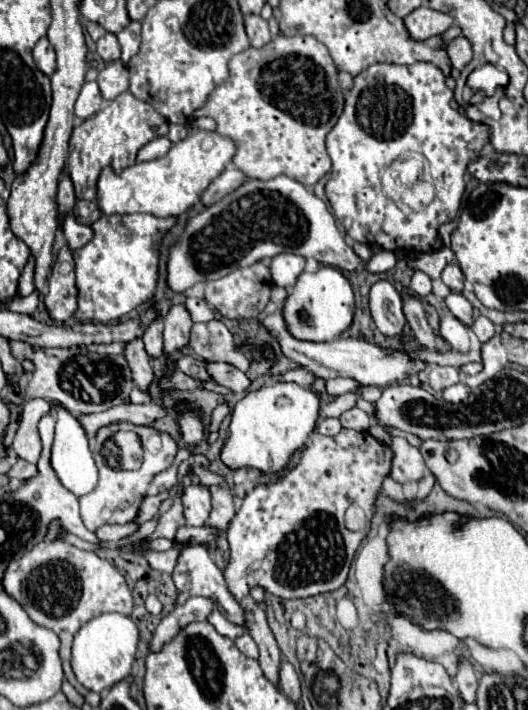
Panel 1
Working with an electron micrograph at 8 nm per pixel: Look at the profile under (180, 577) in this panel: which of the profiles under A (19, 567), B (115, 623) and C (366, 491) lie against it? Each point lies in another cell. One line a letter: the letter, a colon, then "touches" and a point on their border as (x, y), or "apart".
A: apart
B: apart
C: touches (228, 588)

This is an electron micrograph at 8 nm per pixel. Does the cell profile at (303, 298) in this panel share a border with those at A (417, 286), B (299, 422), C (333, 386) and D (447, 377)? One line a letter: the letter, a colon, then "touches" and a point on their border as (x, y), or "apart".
A: apart
B: apart
C: apart
D: apart

